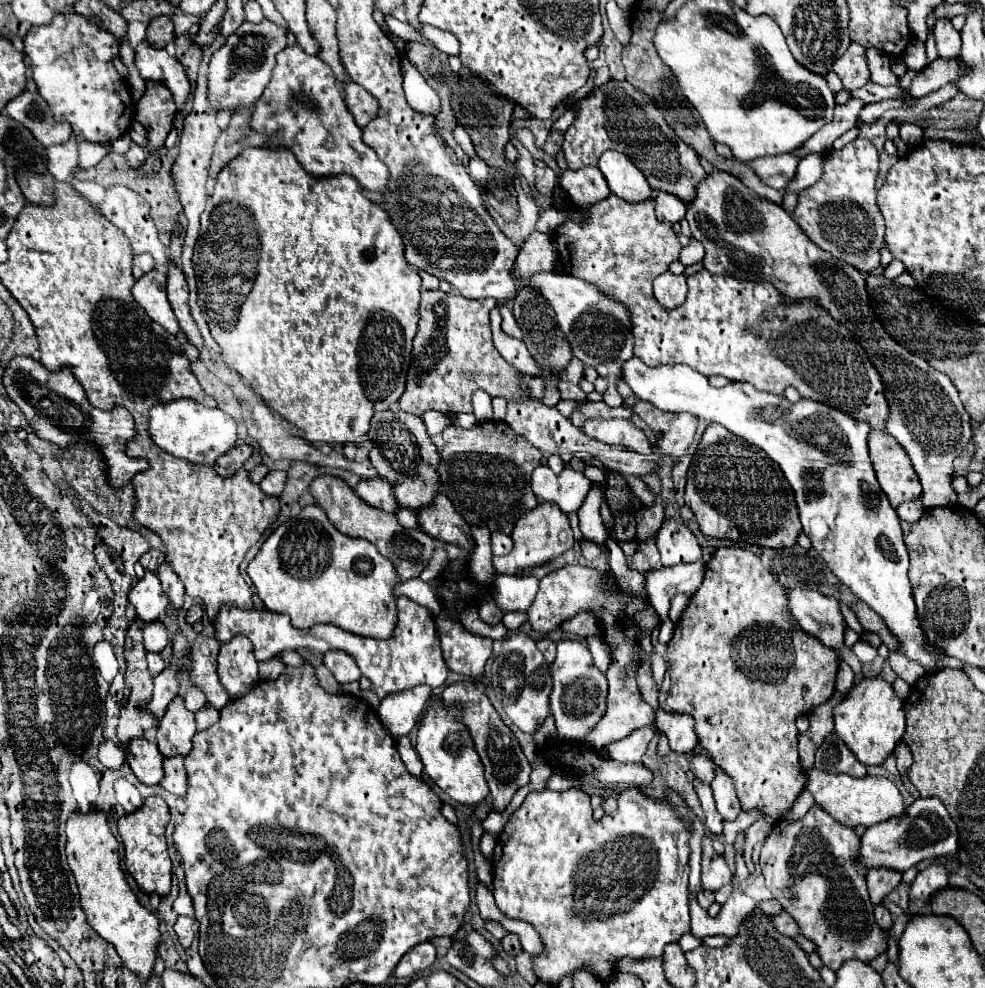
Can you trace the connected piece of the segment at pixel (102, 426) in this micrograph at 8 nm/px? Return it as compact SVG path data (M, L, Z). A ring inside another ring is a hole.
M14 356L6 370L4 370L4 388L8 392L8 398L18 404L18 408L24 412L26 420L34 428L34 432L58 444L60 448L66 448L70 442L88 438L94 444L100 446L104 462L108 466L108 480L112 486L124 486L128 484L138 472L144 472L148 468L148 462L144 458L130 458L124 454L126 442L136 434L134 422L130 418L130 412L126 412L122 406L102 412L96 410L90 402L86 392L82 390L80 382L72 378L68 368L62 370L48 370L42 362L34 360L32 356Z

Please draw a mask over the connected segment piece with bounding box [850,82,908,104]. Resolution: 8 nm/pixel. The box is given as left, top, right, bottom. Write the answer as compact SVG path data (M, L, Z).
M866 82L862 88L852 90L850 94L854 98L864 100L866 104L880 102L880 100L886 100L886 98L904 98L904 96L908 96L908 92L900 86L880 86L880 84L874 84L874 82Z

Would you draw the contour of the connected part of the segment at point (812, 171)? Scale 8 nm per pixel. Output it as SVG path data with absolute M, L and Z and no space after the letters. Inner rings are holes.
M808 154L800 160L794 178L786 184L786 192L802 192L810 188L818 180L818 174L822 174L822 154Z

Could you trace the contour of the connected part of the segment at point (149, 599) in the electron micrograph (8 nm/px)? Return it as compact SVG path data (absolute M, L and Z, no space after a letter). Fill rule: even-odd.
M146 570L144 578L138 580L138 584L130 590L128 594L128 602L134 606L136 616L142 622L154 622L158 620L158 616L168 608L170 600L166 598L160 580L156 574L150 574Z

